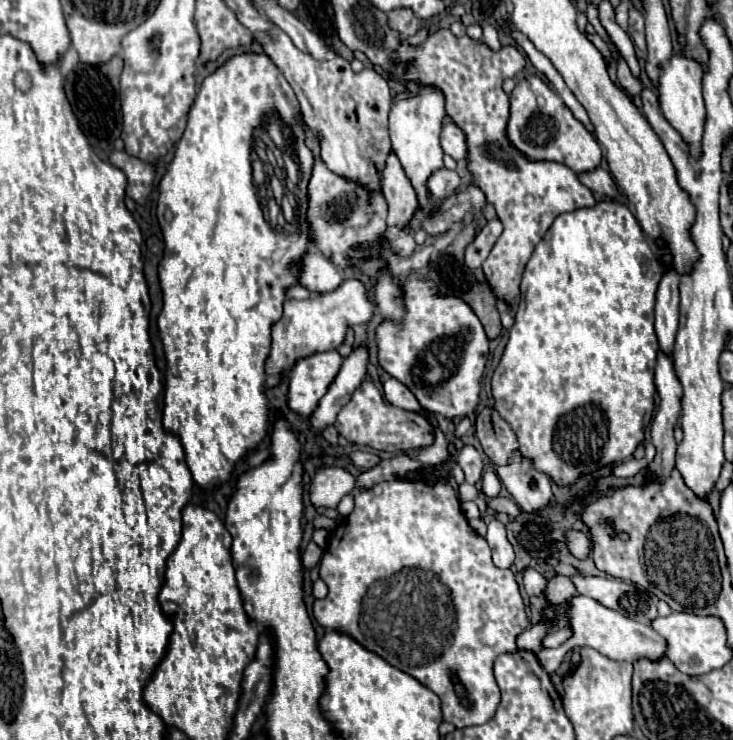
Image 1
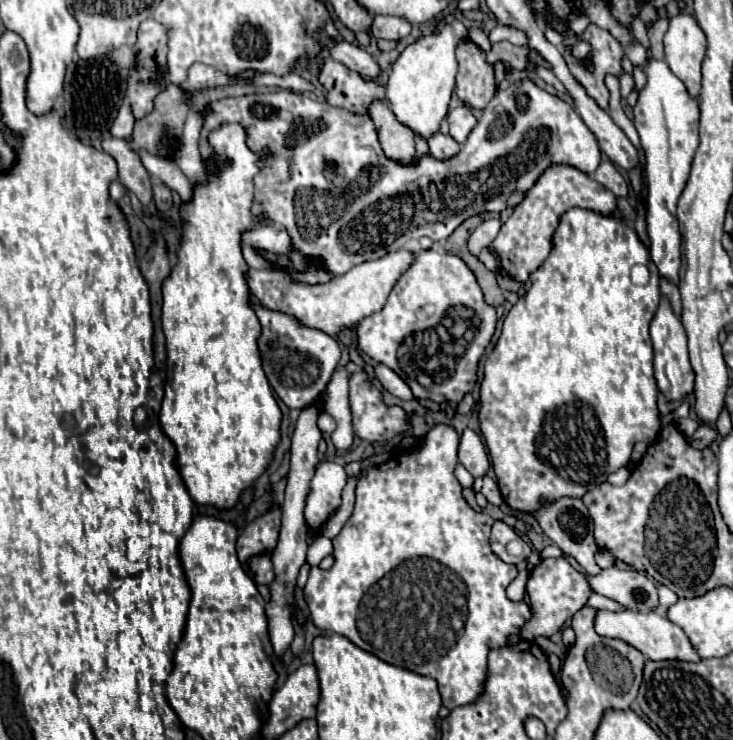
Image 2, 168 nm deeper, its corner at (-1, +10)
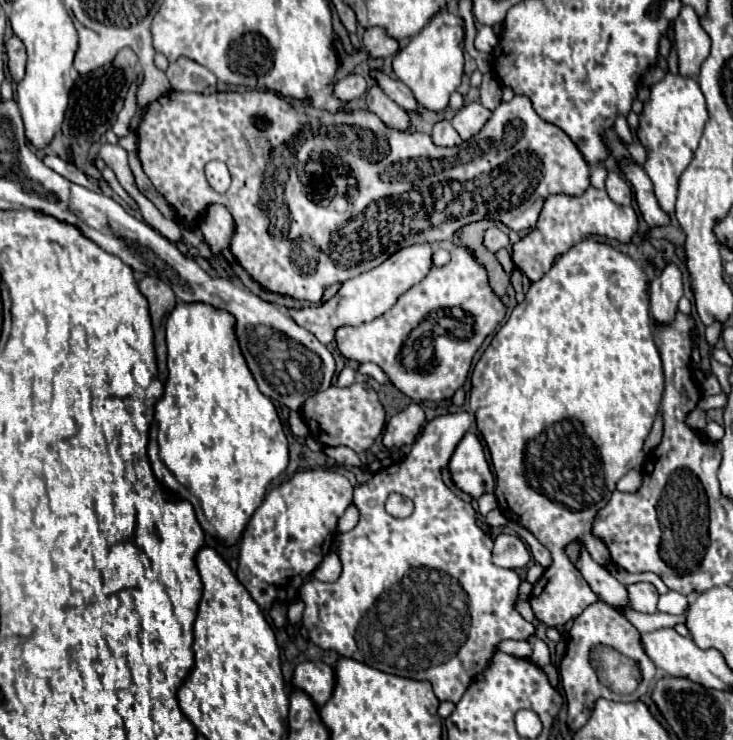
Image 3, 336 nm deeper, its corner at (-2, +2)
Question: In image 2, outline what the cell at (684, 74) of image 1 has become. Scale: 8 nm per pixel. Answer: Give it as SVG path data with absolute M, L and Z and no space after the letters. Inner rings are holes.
M678 14L664 36L664 54L670 70L686 84L692 98L700 96L700 64L706 54L706 36L694 16Z

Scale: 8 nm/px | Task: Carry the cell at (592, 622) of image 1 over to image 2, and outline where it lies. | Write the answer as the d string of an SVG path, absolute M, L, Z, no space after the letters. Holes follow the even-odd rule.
M598 610L594 618L594 630L604 636L604 638L618 638L636 650L640 650L648 660L692 660L698 662L700 656L692 648L690 640L678 628L672 624L666 616L660 616L656 612L634 612L634 610L620 610L620 612L610 612L610 610Z

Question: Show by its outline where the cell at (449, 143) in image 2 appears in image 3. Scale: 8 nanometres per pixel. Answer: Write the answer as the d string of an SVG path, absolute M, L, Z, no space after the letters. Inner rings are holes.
M439 120L435 126L433 126L433 132L431 132L435 144L439 146L457 146L461 144L461 136L455 132L455 128L451 126L449 120Z

